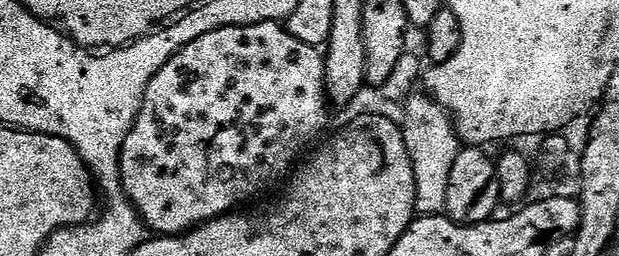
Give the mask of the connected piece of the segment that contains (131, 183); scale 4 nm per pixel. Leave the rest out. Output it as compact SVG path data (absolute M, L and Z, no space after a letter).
M279 21L259 22L249 26L223 26L214 32L206 32L206 36L198 36L198 40L183 46L157 72L154 80L150 80L144 107L140 110L138 120L132 125L130 136L126 136L126 144L120 153L120 181L124 183L124 193L144 219L149 231L156 230L152 232L160 236L186 234L197 226L233 213L243 202L258 197L267 186L280 181L283 183L297 165L296 157L307 148L308 142L314 141L327 128L328 110L330 111L330 103L324 84L324 54L315 46L307 46L302 44L302 40L294 40L294 36L290 36L290 32Z

